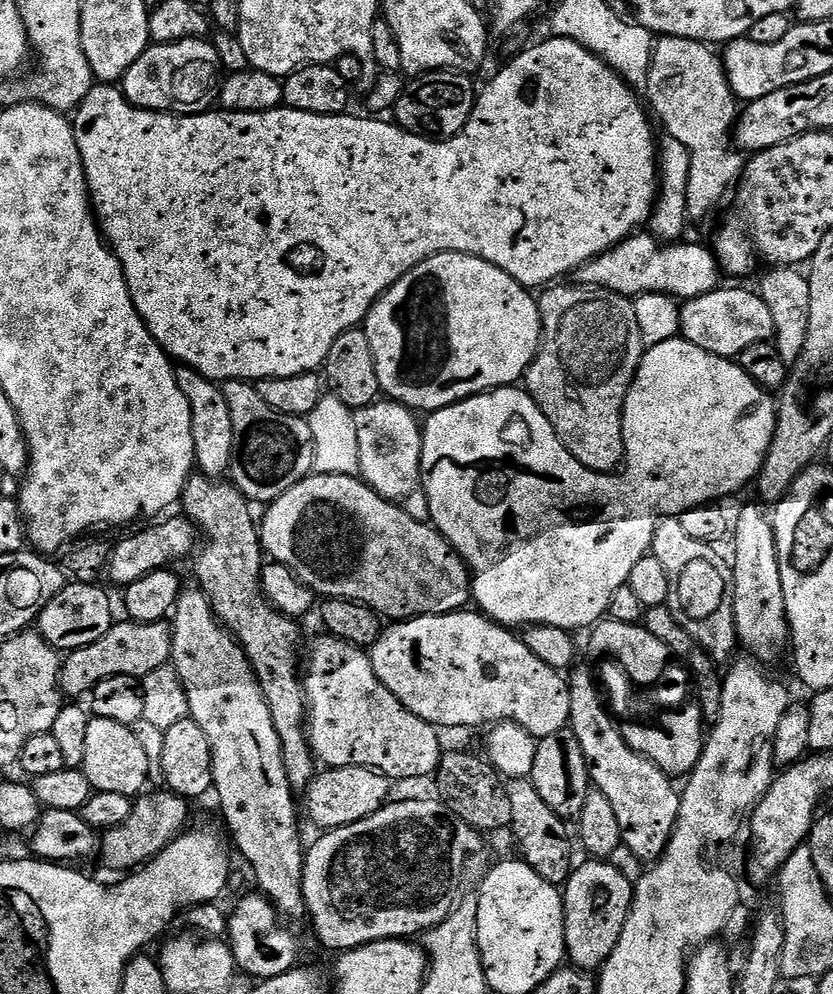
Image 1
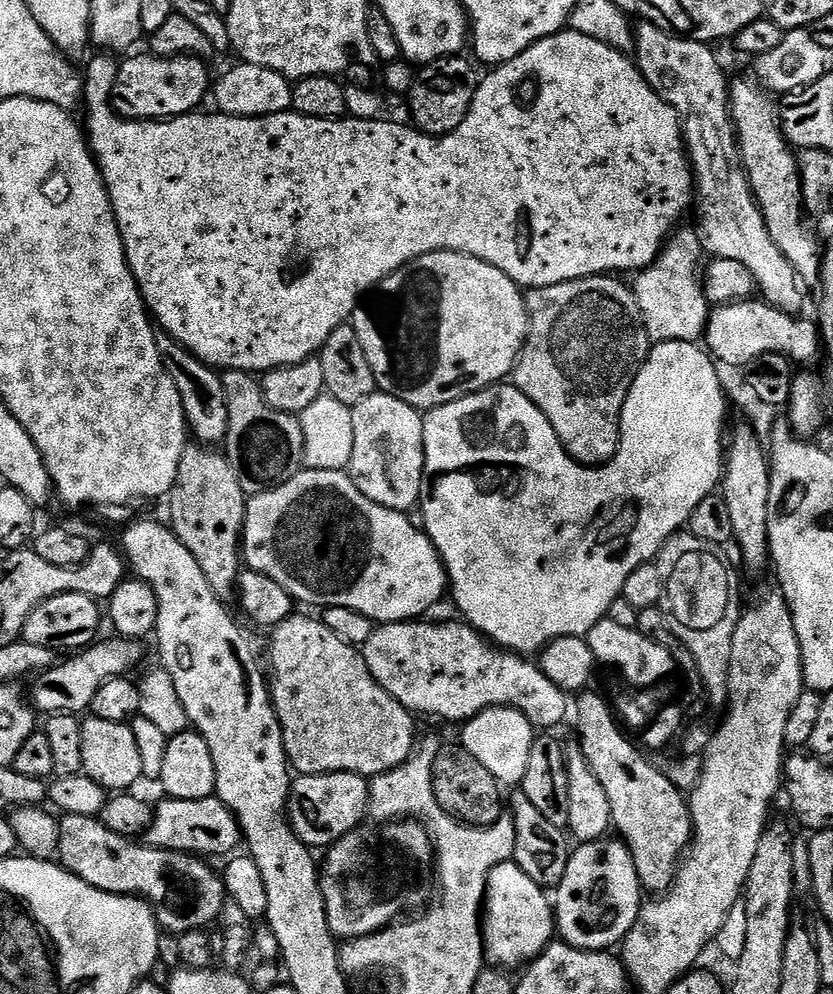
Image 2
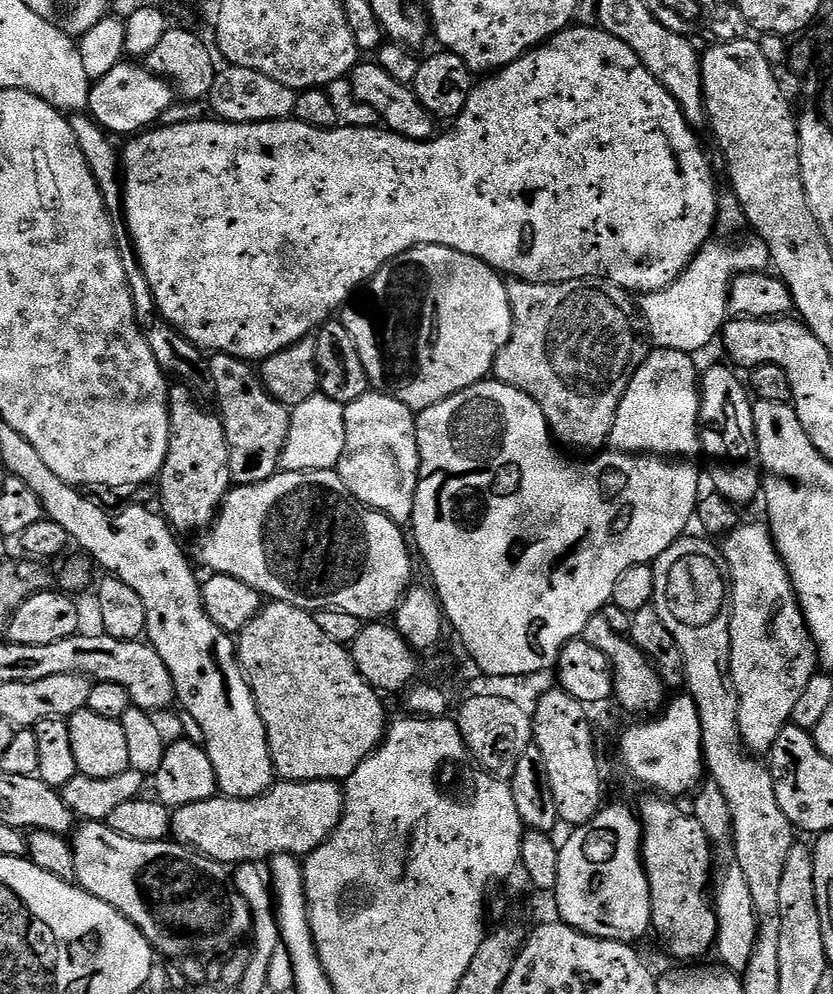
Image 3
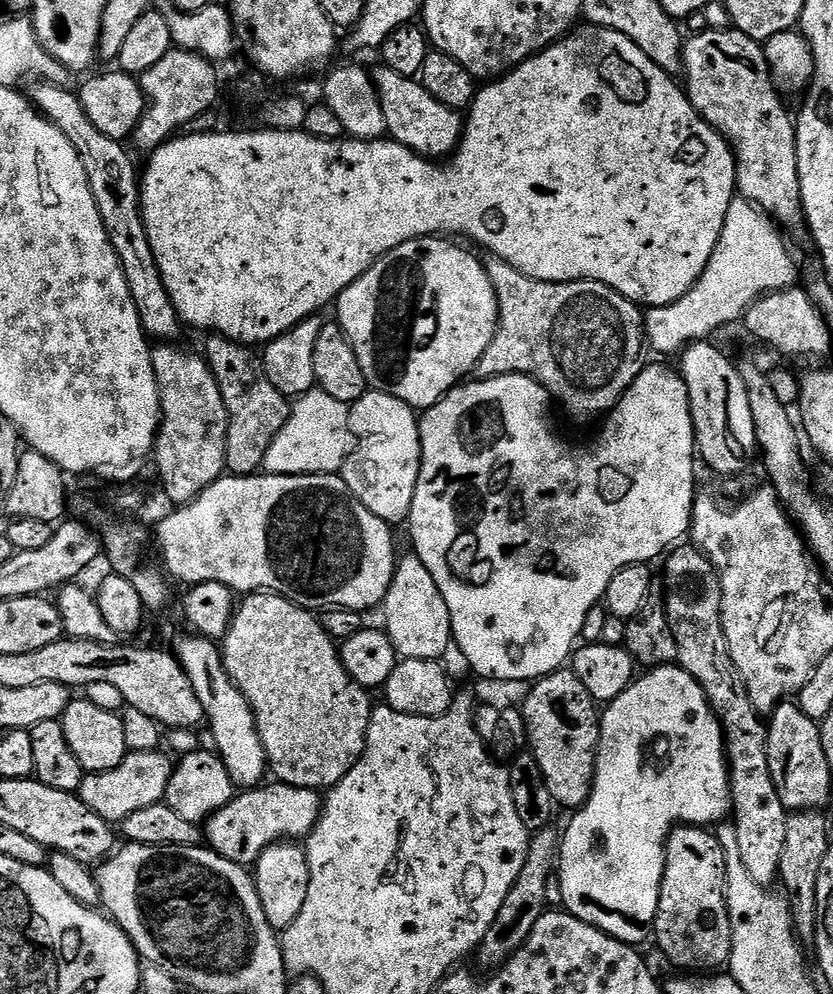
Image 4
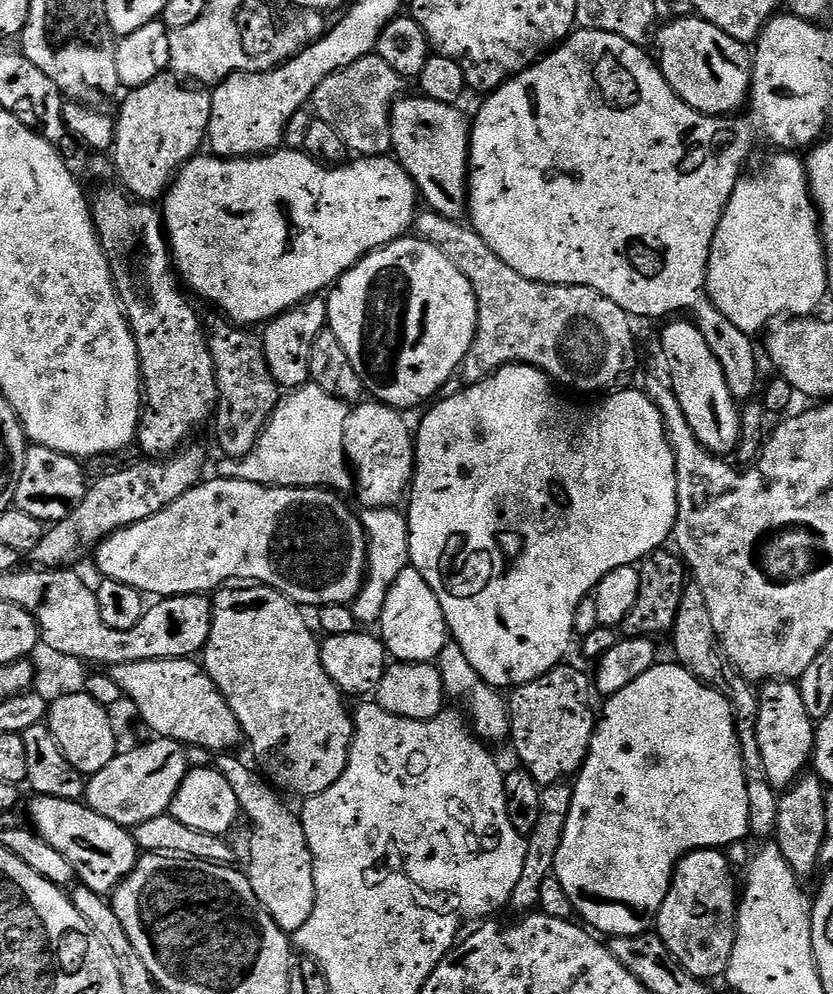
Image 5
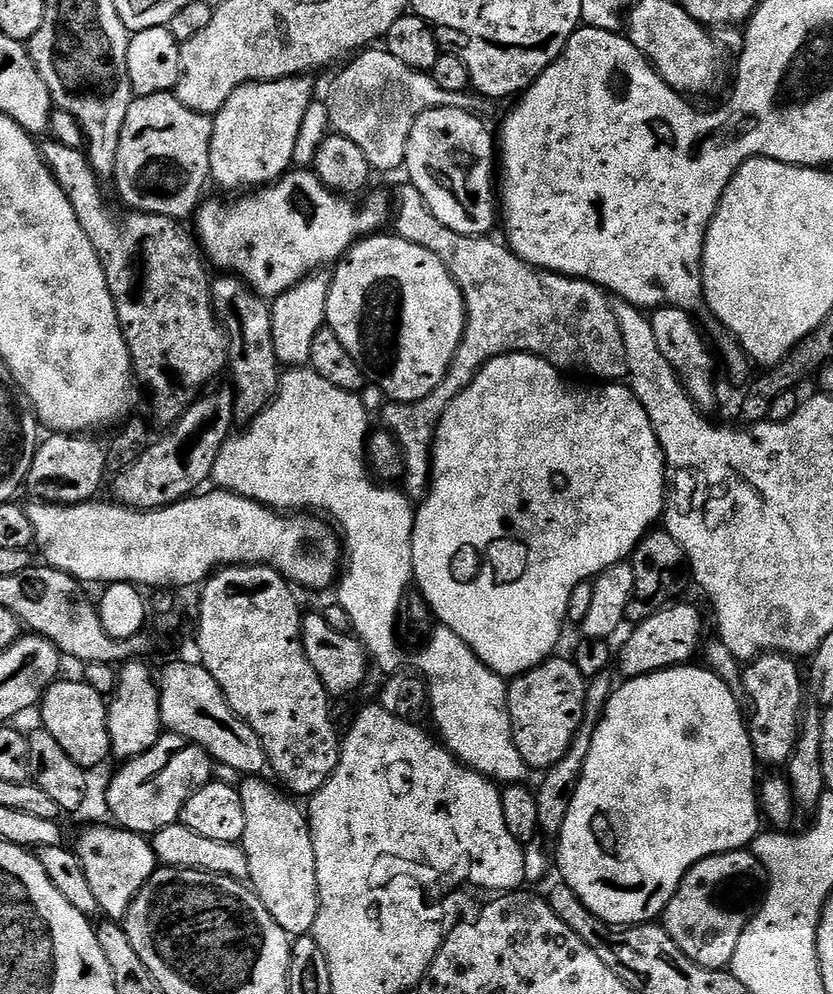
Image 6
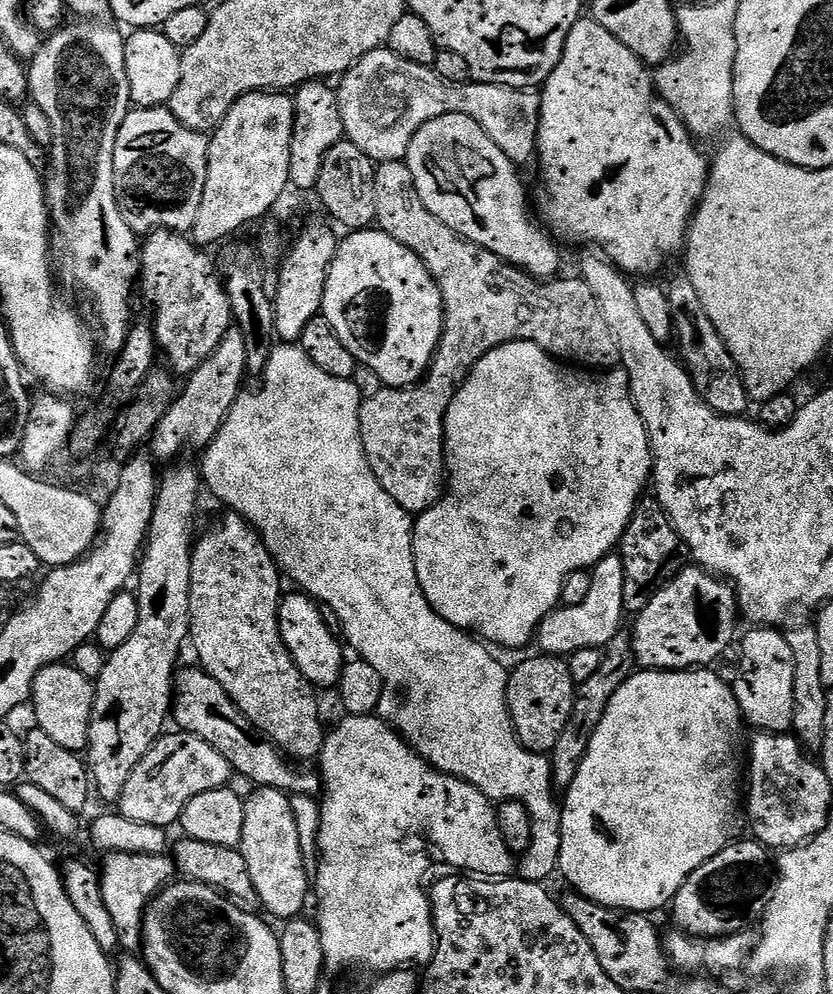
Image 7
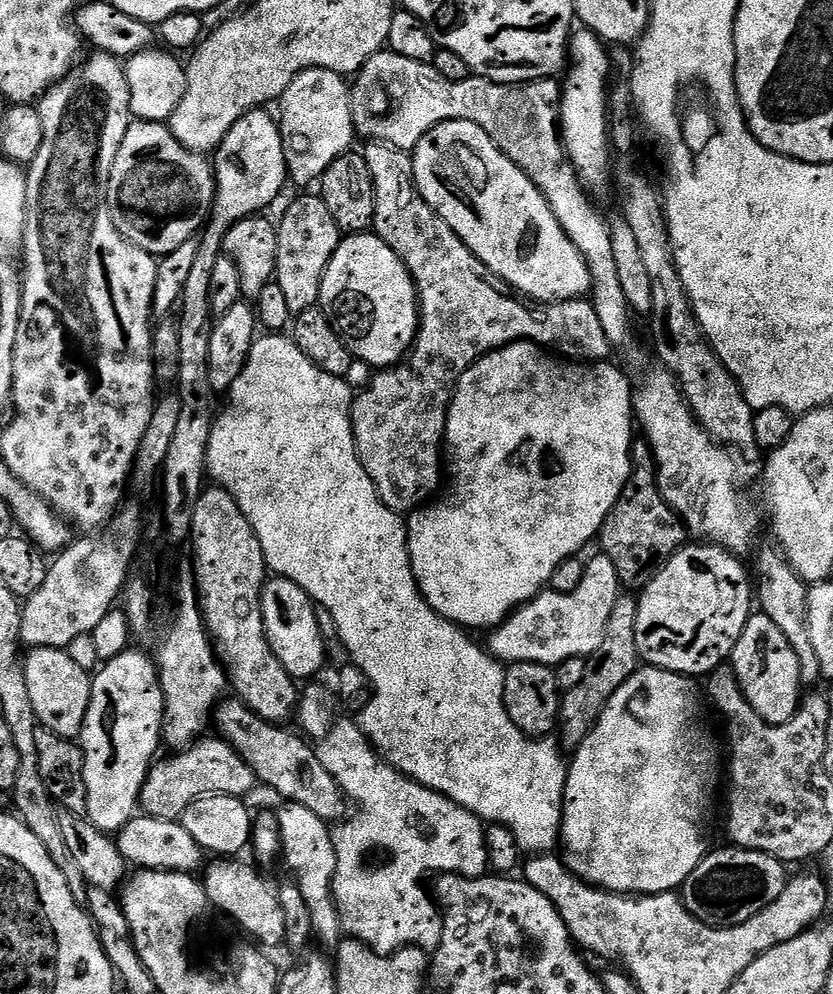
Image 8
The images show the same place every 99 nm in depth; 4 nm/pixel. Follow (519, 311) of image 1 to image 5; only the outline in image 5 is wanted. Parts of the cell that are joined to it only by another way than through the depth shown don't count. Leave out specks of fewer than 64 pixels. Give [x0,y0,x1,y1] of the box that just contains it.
[326,238,478,410]

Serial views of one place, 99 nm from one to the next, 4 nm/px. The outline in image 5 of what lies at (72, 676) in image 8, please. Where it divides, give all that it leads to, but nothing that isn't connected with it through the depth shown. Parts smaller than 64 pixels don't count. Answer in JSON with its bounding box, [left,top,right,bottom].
[46,692,118,777]

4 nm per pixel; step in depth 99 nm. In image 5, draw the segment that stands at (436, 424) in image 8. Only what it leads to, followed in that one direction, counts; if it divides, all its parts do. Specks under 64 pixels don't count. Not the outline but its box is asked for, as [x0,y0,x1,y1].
[414,210,636,394]

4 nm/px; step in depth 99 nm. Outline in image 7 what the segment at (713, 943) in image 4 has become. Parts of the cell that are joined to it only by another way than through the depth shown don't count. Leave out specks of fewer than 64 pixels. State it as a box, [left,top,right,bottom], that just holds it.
[670,839,776,938]

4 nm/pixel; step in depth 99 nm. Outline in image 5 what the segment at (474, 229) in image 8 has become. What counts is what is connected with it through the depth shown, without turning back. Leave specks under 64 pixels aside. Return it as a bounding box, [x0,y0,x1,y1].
[392,95,470,221]

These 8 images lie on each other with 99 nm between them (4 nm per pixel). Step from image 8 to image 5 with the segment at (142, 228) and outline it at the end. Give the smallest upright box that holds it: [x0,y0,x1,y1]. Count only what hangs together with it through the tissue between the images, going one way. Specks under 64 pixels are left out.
[114,71,212,202]

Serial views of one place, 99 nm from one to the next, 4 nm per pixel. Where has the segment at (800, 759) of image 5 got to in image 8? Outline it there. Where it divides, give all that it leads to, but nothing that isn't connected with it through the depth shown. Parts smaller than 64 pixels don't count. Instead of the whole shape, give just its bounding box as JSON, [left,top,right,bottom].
[730,614,802,725]

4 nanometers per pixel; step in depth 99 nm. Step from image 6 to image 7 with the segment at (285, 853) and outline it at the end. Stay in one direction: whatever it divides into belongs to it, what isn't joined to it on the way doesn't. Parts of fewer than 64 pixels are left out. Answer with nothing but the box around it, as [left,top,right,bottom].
[239,786,310,920]

